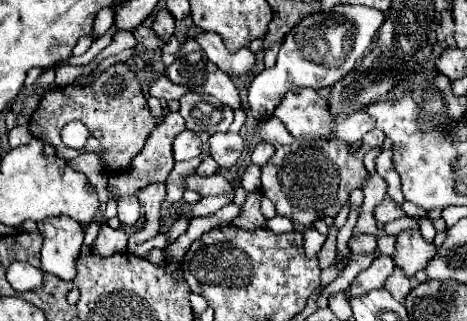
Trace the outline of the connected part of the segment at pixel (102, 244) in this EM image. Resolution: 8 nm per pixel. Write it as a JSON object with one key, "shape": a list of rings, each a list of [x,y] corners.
{"shape":[[[108,224],[100,226],[100,234],[92,246],[92,252],[98,256],[112,256],[124,252],[128,244],[128,234],[124,230],[114,230]]]}

